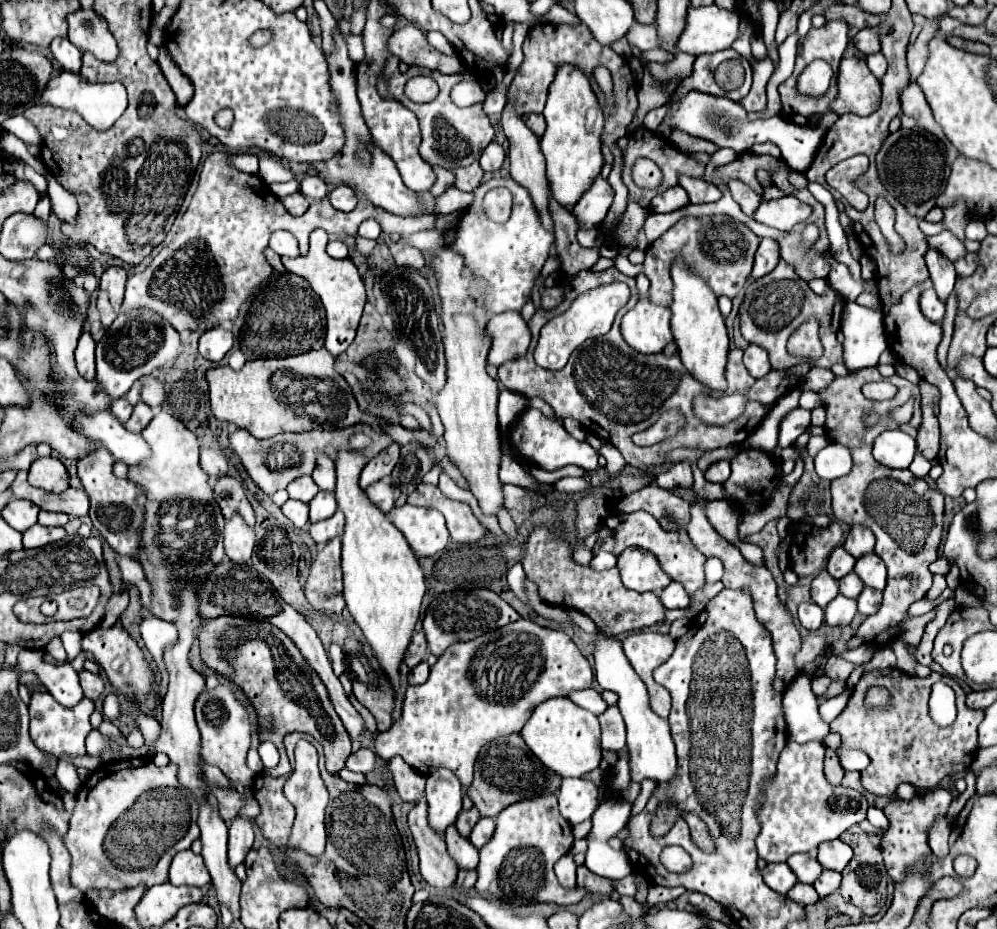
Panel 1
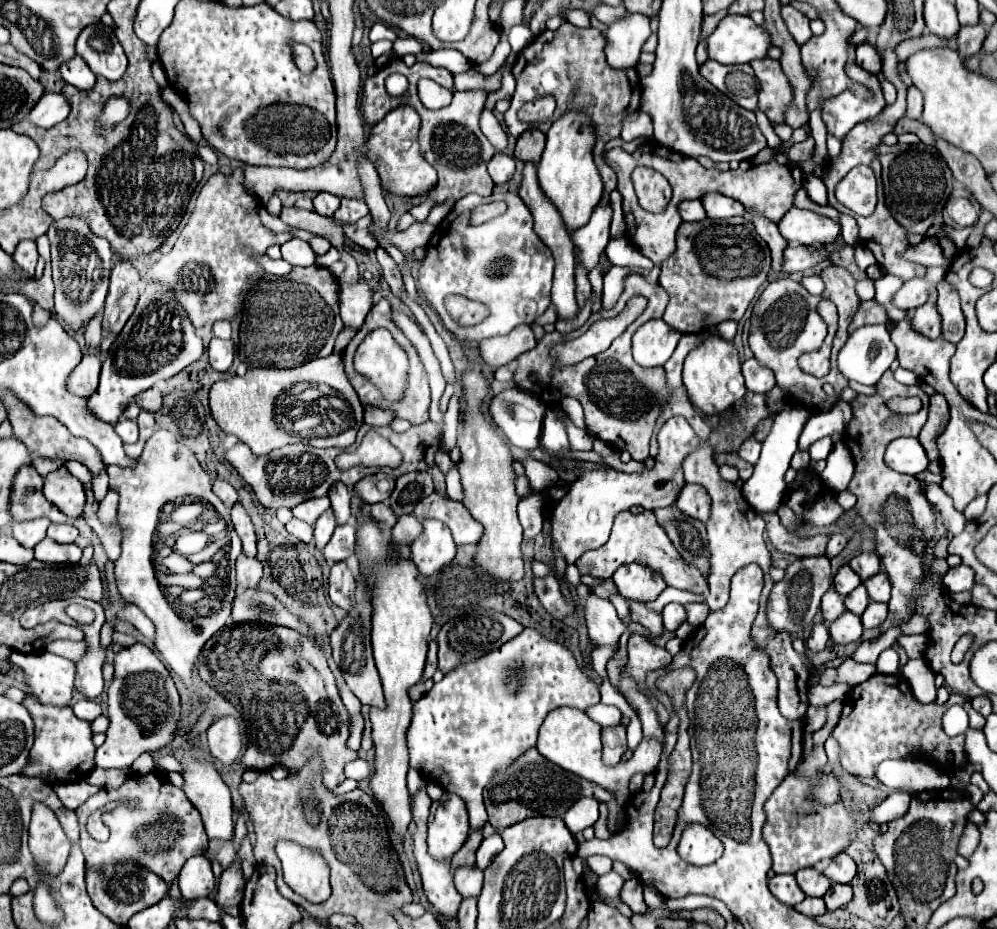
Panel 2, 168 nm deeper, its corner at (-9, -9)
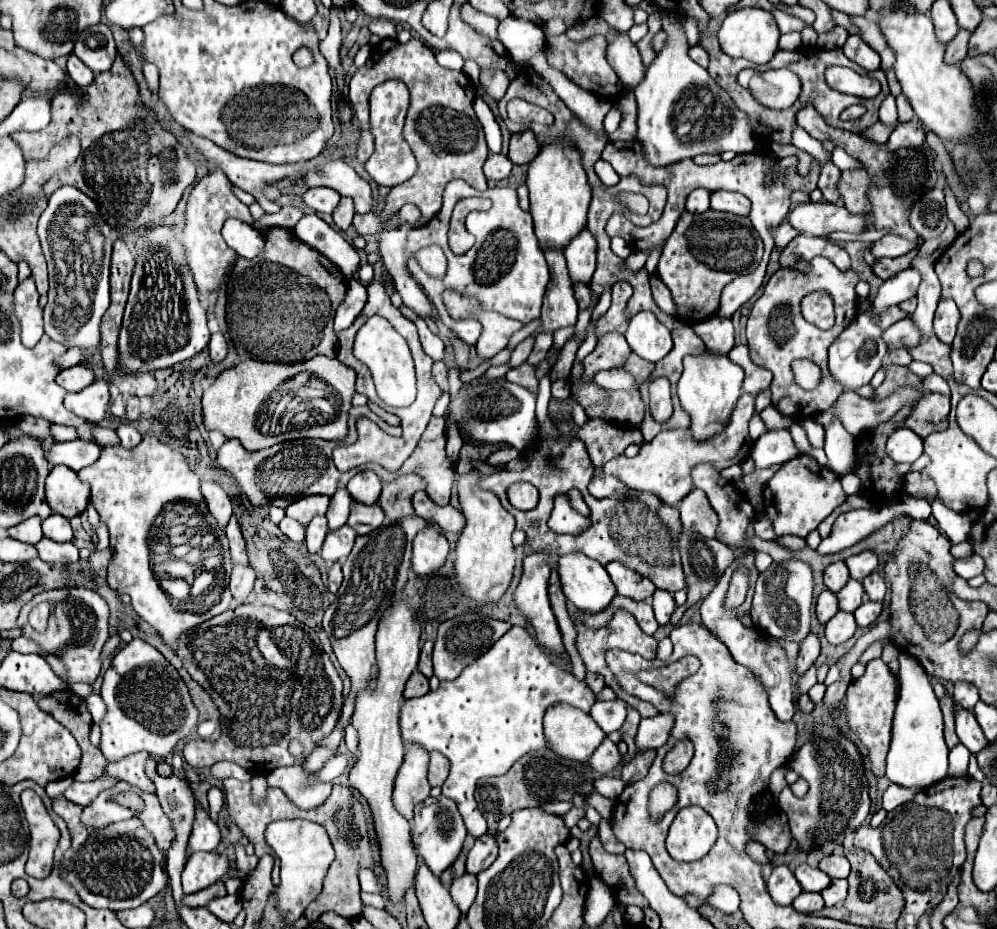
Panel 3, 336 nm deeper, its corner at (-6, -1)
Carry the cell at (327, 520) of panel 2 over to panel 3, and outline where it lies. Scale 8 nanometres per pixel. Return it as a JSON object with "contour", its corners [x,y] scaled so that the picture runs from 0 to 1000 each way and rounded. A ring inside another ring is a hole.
{"contour":[[[324,554],[314,557],[314,561],[308,565],[308,580],[306,580],[310,595],[320,595],[320,591],[322,591],[324,580],[326,580],[328,574],[330,574],[328,559]]]}

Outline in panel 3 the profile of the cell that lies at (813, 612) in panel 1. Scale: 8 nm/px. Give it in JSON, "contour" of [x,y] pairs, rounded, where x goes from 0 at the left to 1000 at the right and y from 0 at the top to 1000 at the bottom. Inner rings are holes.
{"contour":[[[813,679],[813,681],[807,686],[807,690],[803,692],[803,696],[801,696],[799,724],[805,727],[805,724],[817,714],[819,707],[821,707],[821,686],[819,686],[819,681]]]}

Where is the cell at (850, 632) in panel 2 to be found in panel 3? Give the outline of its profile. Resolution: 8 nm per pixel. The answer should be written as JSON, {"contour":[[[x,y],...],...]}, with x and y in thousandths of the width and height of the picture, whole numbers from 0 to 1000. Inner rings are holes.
{"contour":[[[840,658],[838,664],[827,675],[827,686],[834,694],[842,694],[842,692],[848,692],[850,688],[854,688],[858,679],[860,679],[860,671],[858,671],[856,660]]]}

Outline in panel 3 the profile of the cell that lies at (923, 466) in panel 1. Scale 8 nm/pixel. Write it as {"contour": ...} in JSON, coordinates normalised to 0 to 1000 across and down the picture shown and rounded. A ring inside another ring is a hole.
{"contour":[[[938,537],[934,541],[936,546],[936,557],[940,559],[942,569],[956,582],[956,584],[964,584],[970,580],[972,576],[972,567],[974,567],[974,559],[970,552],[960,552],[956,548],[952,548],[948,541],[944,541],[944,537]]]}

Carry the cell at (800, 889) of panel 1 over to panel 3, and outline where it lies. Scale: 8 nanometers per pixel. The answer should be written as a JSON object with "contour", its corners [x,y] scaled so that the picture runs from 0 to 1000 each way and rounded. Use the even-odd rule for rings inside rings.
{"contour":[[[805,959],[797,970],[795,970],[795,976],[801,981],[801,983],[817,983],[817,981],[823,981],[825,978],[825,966],[821,961],[809,961]]]}

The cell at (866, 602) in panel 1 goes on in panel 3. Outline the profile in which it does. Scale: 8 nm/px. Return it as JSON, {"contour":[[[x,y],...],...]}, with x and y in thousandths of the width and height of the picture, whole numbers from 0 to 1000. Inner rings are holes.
{"contour":[[[870,645],[870,647],[864,649],[864,653],[860,653],[860,658],[856,662],[858,662],[862,675],[870,675],[870,673],[878,671],[878,666],[882,664],[882,660],[884,660],[884,649]]]}

